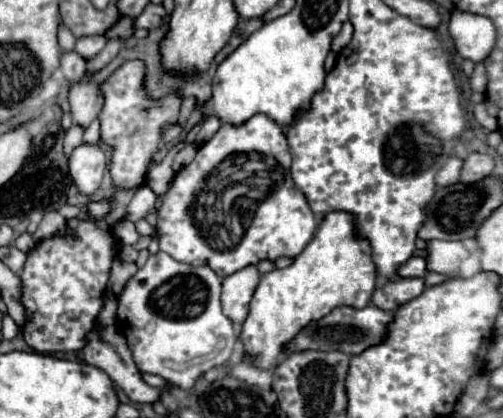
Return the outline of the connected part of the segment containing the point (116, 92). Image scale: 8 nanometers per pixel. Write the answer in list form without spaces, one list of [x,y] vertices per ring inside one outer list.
[[[128,60],[120,68],[116,68],[104,82],[100,82],[100,90],[104,94],[104,108],[98,116],[100,140],[102,144],[112,148],[110,176],[116,188],[132,190],[144,184],[148,166],[162,146],[164,130],[174,126],[180,116],[182,96],[178,92],[172,92],[166,98],[152,100],[146,94],[144,78],[146,64],[142,60]]]

